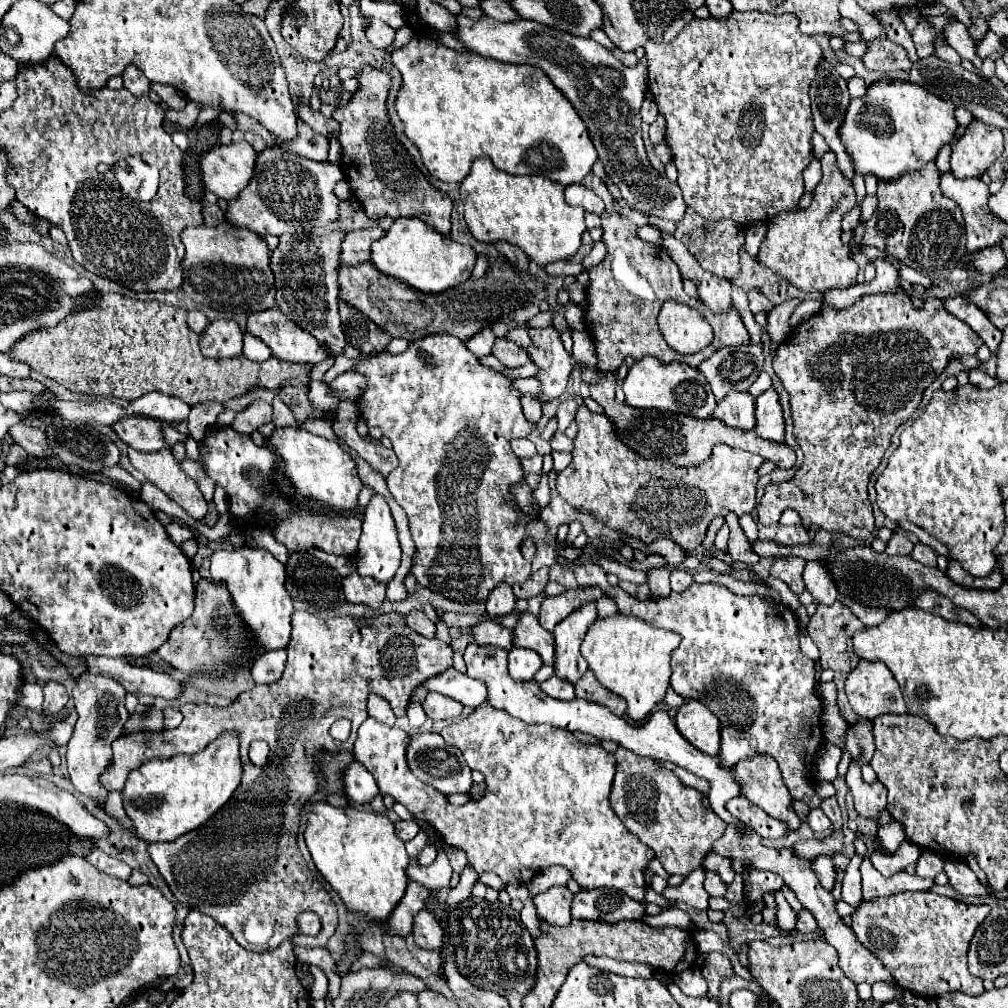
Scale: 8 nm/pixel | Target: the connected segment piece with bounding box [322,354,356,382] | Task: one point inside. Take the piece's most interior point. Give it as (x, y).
(341, 363)

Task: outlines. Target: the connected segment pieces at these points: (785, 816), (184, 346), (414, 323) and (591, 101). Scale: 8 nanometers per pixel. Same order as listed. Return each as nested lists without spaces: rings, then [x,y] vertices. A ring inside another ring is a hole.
[[[756,756],[756,758],[750,758],[750,760],[738,762],[734,767],[732,778],[734,778],[734,782],[740,786],[742,796],[746,796],[750,802],[754,802],[756,806],[760,806],[768,816],[772,816],[772,818],[784,822],[790,832],[794,832],[794,830],[800,828],[802,820],[798,818],[798,814],[796,814],[794,808],[792,808],[792,796],[788,794],[788,788],[786,788],[784,782],[782,782],[782,774],[780,774],[780,770],[778,770],[774,758]]]
[[[98,294],[98,300],[88,308],[68,314],[60,324],[52,328],[40,328],[22,336],[10,350],[8,356],[16,362],[28,364],[32,370],[56,380],[70,392],[90,394],[90,396],[114,396],[124,400],[140,398],[146,392],[170,392],[170,396],[180,398],[188,406],[198,402],[226,402],[248,392],[250,386],[260,384],[264,388],[278,388],[284,380],[310,382],[308,364],[292,364],[278,358],[268,358],[266,362],[252,362],[242,354],[230,360],[202,358],[198,348],[198,334],[186,324],[186,310],[174,308],[156,300],[134,300],[120,294]]]
[[[364,262],[360,266],[338,266],[338,284],[340,300],[366,314],[390,336],[406,340],[420,340],[426,334],[440,332],[468,340],[484,326],[488,326],[490,318],[498,318],[500,314],[510,312],[528,300],[528,292],[518,280],[518,274],[504,262],[494,262],[488,268],[486,276],[480,280],[468,280],[442,294],[416,292],[396,278],[378,274],[370,262]]]
[[[460,14],[458,32],[454,36],[480,56],[510,64],[530,64],[544,70],[550,82],[570,100],[578,116],[584,120],[606,174],[620,188],[628,206],[644,216],[670,222],[680,222],[684,218],[686,204],[678,182],[666,180],[658,174],[658,170],[650,164],[642,142],[640,106],[648,90],[646,66],[638,62],[638,66],[628,68],[592,38],[572,36],[568,32],[522,18],[514,22],[498,22],[488,16],[470,20]]]

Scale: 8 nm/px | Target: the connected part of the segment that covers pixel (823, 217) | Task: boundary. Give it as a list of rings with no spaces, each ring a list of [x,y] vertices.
[[[826,152],[822,156],[822,180],[814,190],[814,200],[806,210],[778,214],[770,224],[766,238],[760,244],[758,260],[778,276],[786,278],[792,286],[804,292],[824,292],[830,288],[850,288],[856,284],[858,264],[850,258],[850,248],[840,240],[842,216],[856,206],[854,188],[844,182],[836,166],[836,156]]]

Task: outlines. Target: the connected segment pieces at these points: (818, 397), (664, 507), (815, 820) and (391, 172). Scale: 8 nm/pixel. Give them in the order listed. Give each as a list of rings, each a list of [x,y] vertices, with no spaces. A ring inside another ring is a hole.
[[[904,292],[862,296],[846,310],[822,306],[814,316],[800,322],[780,344],[774,372],[790,396],[794,440],[804,452],[804,462],[792,480],[766,486],[758,504],[760,522],[778,524],[780,514],[792,508],[800,514],[804,528],[818,524],[828,532],[868,538],[874,530],[874,516],[866,484],[890,446],[892,434],[918,410],[924,390],[944,372],[946,364],[954,356],[976,354],[980,346],[982,338],[968,324],[946,314],[942,300],[924,298],[922,306],[916,308]]]
[[[584,404],[576,410],[576,424],[578,434],[574,440],[572,450],[572,462],[566,470],[558,472],[556,488],[560,496],[568,504],[580,504],[596,514],[598,520],[602,520],[608,528],[624,532],[628,536],[640,538],[642,542],[650,544],[658,538],[670,538],[676,542],[686,556],[694,552],[696,546],[700,546],[710,522],[722,514],[726,518],[728,512],[734,512],[736,516],[748,514],[756,508],[756,482],[758,482],[758,466],[764,462],[756,454],[748,454],[742,450],[732,450],[730,446],[714,446],[712,456],[696,466],[690,468],[674,468],[668,462],[660,460],[646,460],[638,456],[636,452],[628,450],[614,432],[614,426],[608,416],[590,412]]]
[[[811,808],[806,824],[815,831],[825,831],[832,826],[831,821],[824,816],[821,808]]]
[[[366,66],[360,74],[360,88],[356,90],[354,98],[346,106],[338,106],[334,110],[334,120],[340,124],[340,138],[342,144],[342,162],[340,168],[350,182],[354,196],[362,202],[364,212],[368,218],[418,218],[432,226],[436,232],[448,236],[450,234],[450,212],[452,202],[450,198],[432,188],[424,174],[416,168],[404,146],[396,144],[392,134],[392,124],[386,114],[386,96],[390,88],[390,76]]]

